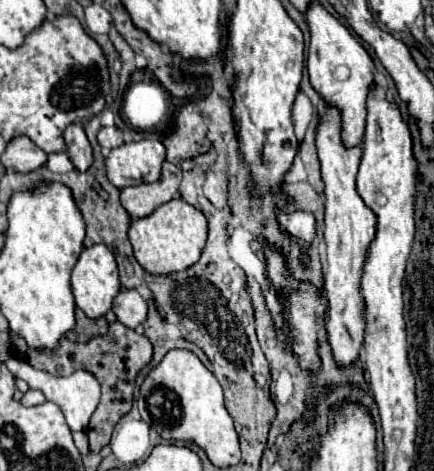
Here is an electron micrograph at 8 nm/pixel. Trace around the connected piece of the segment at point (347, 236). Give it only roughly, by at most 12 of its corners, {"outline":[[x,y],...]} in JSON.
{"outline":[[339,110],[317,126],[325,182],[323,294],[341,366],[359,360],[359,290],[375,214],[355,188],[361,148]]}

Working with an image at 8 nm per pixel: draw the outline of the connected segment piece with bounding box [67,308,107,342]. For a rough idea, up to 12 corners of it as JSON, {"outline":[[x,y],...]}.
{"outline":[[79,308],[71,342],[89,342],[107,332],[105,318],[91,320]]}

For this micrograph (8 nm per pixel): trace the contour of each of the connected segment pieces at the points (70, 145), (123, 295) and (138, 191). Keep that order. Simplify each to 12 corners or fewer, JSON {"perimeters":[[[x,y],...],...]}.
{"perimeters":[[[81,124],[65,130],[67,154],[79,172],[93,162],[91,144]],[[121,290],[113,312],[135,328],[147,318],[147,302],[137,290]],[[165,162],[157,182],[123,188],[131,218],[177,196],[181,168]]]}

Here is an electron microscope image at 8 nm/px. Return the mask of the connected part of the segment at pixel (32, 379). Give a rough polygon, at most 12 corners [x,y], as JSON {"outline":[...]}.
{"outline":[[5,362],[29,388],[61,408],[73,432],[87,428],[99,382],[87,370],[53,376],[31,364]]}

